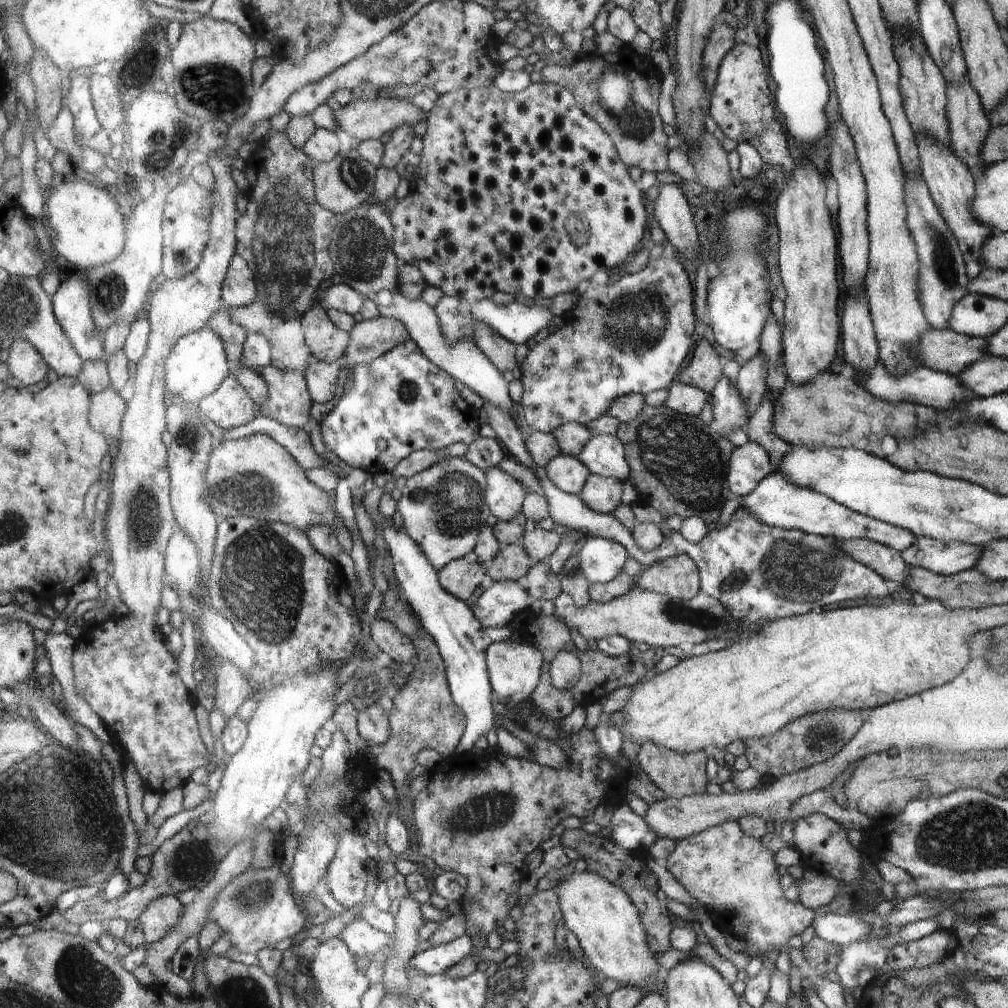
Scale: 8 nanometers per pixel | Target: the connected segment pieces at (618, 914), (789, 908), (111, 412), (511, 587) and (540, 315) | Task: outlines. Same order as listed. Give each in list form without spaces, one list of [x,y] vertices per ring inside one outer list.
[[[586,869],[570,874],[556,890],[565,925],[574,932],[586,959],[600,974],[618,982],[621,987],[634,984],[647,994],[659,991],[664,994],[665,972],[656,962],[655,953],[648,948],[636,906],[621,888]]]
[[[728,820],[724,824],[677,840],[676,848],[672,850],[664,865],[684,886],[684,890],[704,906],[720,932],[728,932],[745,939],[747,944],[754,946],[763,957],[768,957],[774,952],[780,952],[790,938],[802,934],[812,924],[815,912],[786,899],[780,886],[781,876],[778,875],[778,867],[774,862],[775,852],[764,848],[760,841],[754,836],[746,836],[737,820]]]
[[[113,388],[94,393],[90,420],[99,433],[110,439],[122,436],[122,418],[126,414],[126,400]]]
[[[500,580],[494,582],[470,607],[480,624],[492,628],[512,623],[516,614],[520,616],[525,608],[530,608],[532,601],[518,581]]]
[[[492,298],[475,302],[471,307],[473,322],[490,326],[512,344],[526,344],[542,329],[548,328],[553,312],[533,302],[525,305],[516,301],[497,304]]]

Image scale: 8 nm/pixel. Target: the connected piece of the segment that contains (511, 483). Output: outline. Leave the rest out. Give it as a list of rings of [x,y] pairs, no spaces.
[[[492,467],[486,472],[484,492],[484,500],[498,520],[514,520],[521,514],[524,488],[501,468]]]

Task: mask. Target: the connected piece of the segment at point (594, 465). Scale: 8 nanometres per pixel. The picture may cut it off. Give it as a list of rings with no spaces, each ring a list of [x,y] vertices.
[[[593,435],[577,458],[592,474],[612,477],[622,482],[630,476],[624,445],[616,435]]]

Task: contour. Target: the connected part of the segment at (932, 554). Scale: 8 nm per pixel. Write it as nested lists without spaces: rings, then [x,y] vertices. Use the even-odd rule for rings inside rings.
[[[918,537],[913,546],[902,551],[908,565],[922,567],[936,574],[952,575],[974,569],[984,545],[978,548],[958,541],[941,541]]]

